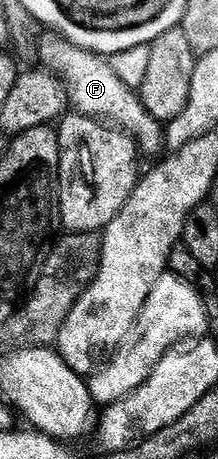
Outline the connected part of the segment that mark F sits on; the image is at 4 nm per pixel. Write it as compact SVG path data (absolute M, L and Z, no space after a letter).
M50 34L42 44L41 67L66 81L69 103L73 107L76 106L75 111L116 125L121 131L133 137L143 153L158 152L161 148L163 150L163 125L152 119L146 107L142 105L141 97L118 78L113 63L94 52L83 51L66 40L69 39L58 34Z

